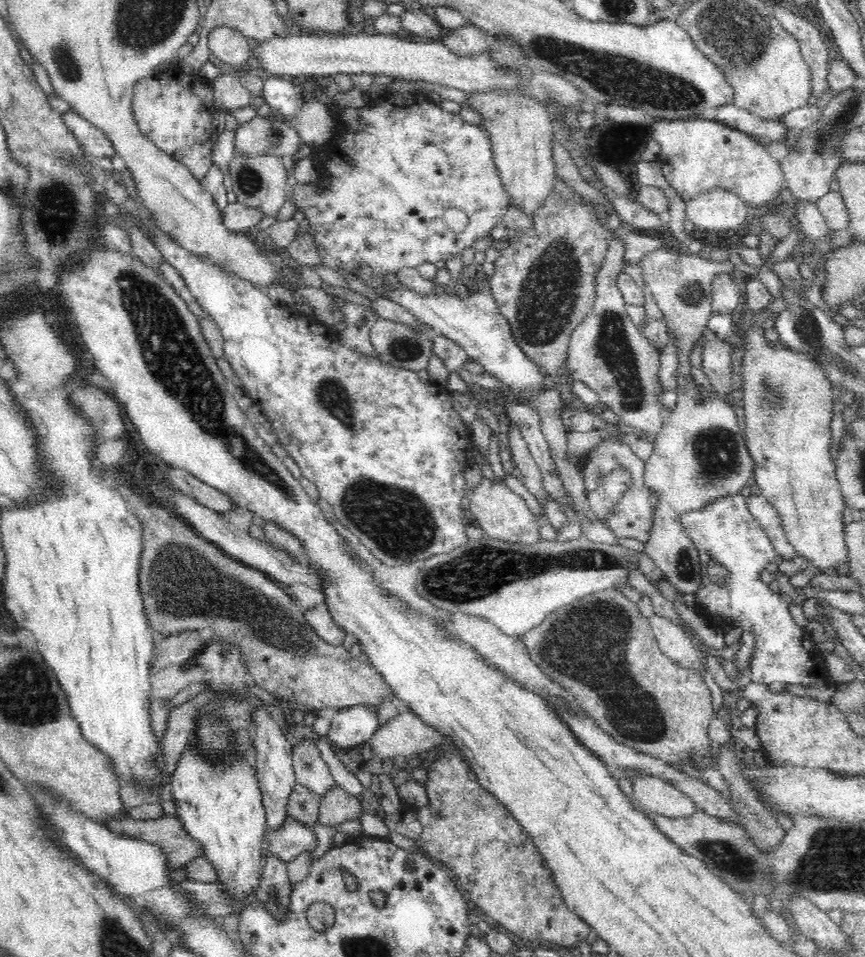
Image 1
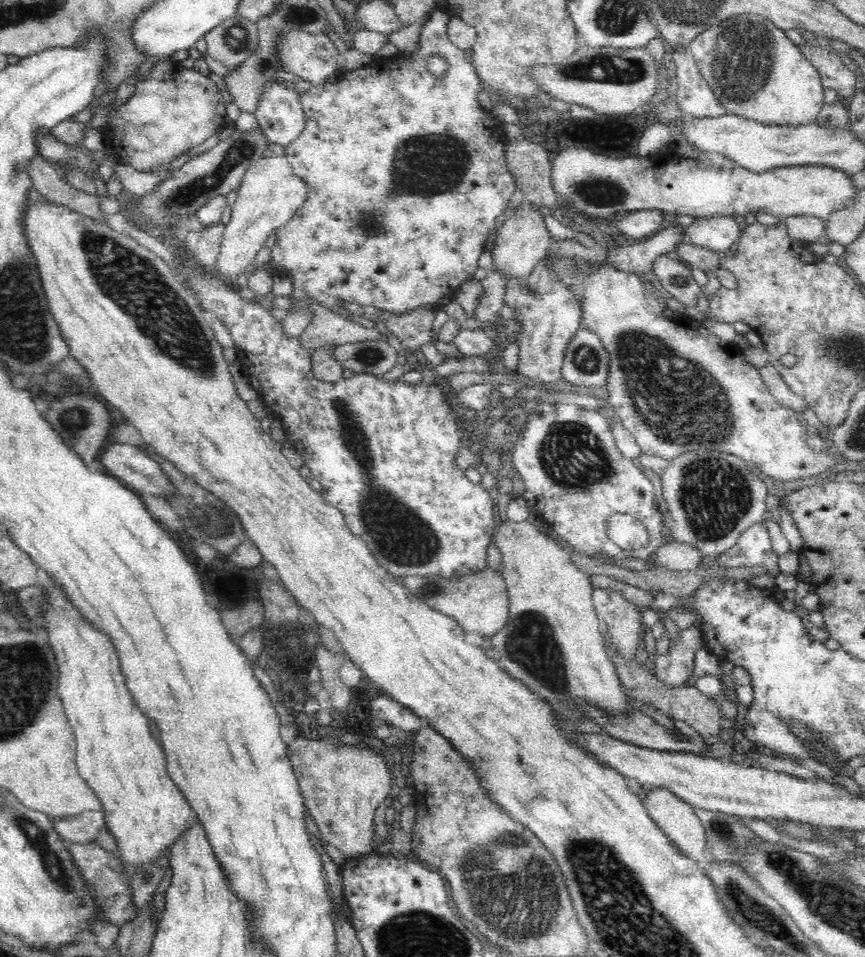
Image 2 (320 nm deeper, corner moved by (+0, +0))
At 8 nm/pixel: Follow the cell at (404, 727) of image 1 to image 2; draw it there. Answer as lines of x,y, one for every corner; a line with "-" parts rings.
297,736
287,746
287,751
294,774
300,783
300,791
304,795
307,812
316,822
323,838
338,848
346,859
358,858
359,855
373,852
374,839
372,838
375,831
372,822
374,822
376,808
382,802
389,802
391,793
395,789
386,761
376,751
362,745
335,746
322,739
307,739
302,736

